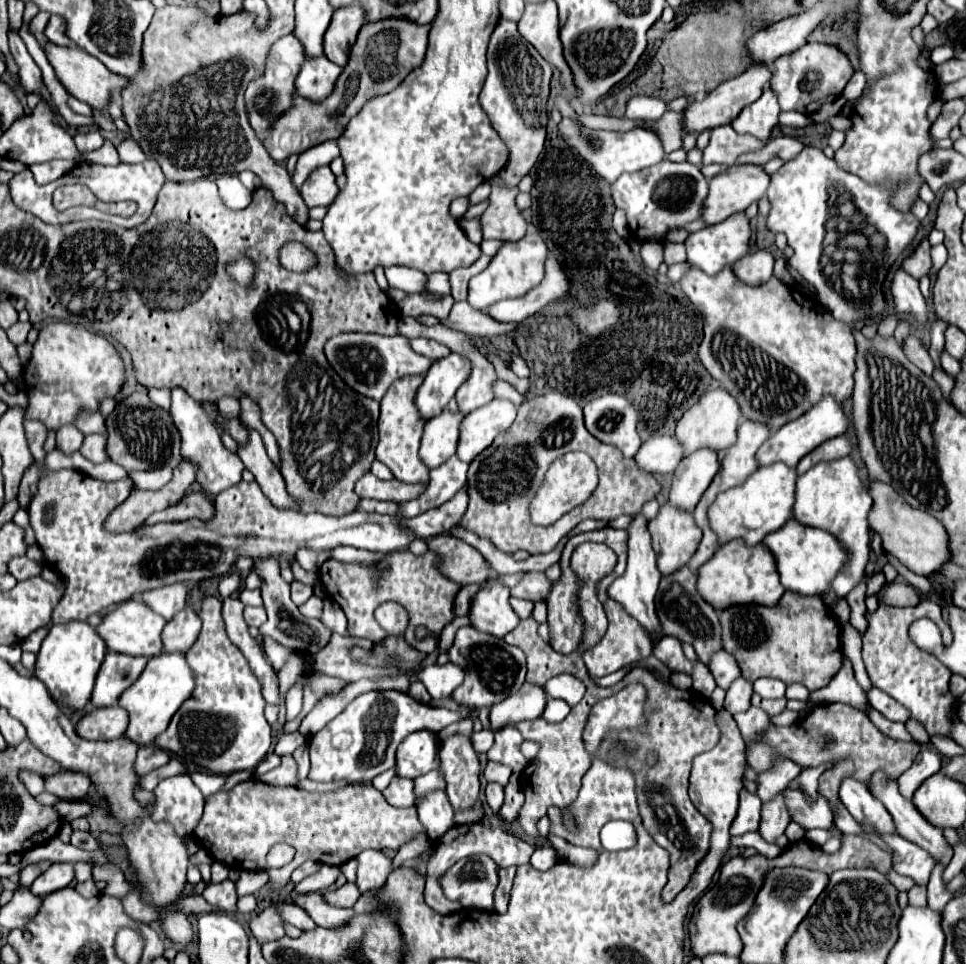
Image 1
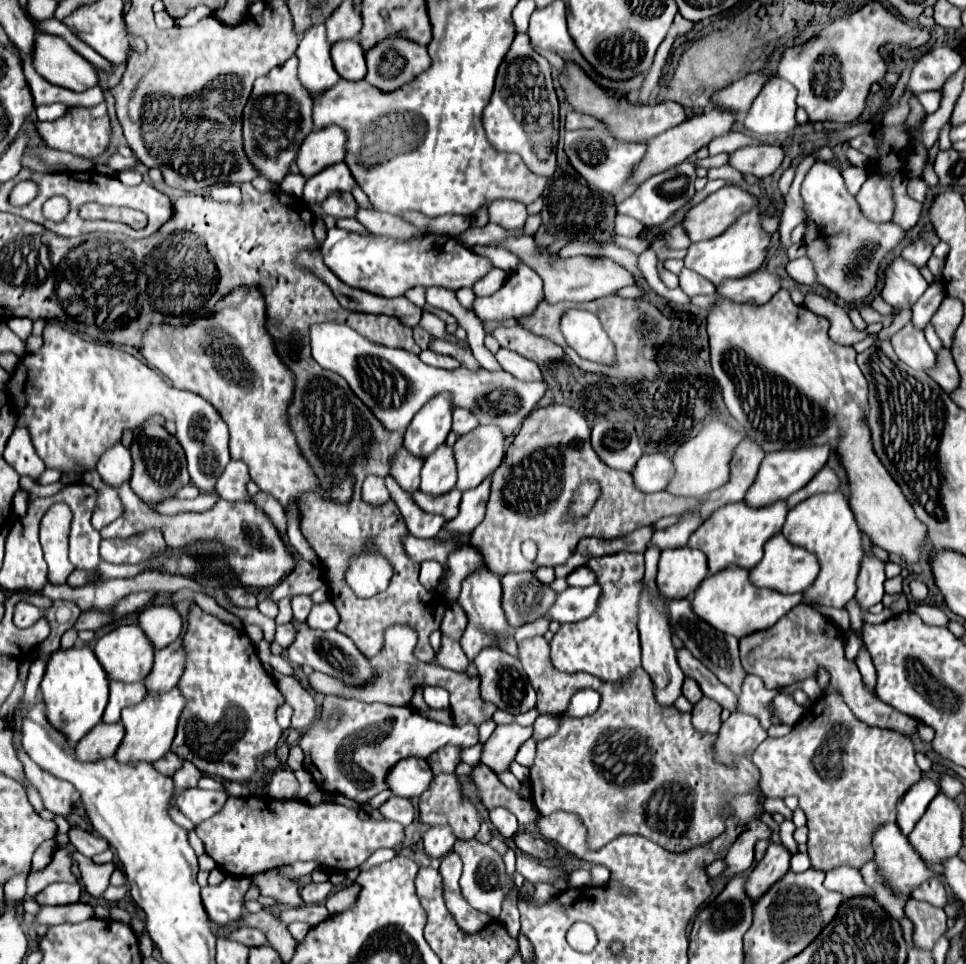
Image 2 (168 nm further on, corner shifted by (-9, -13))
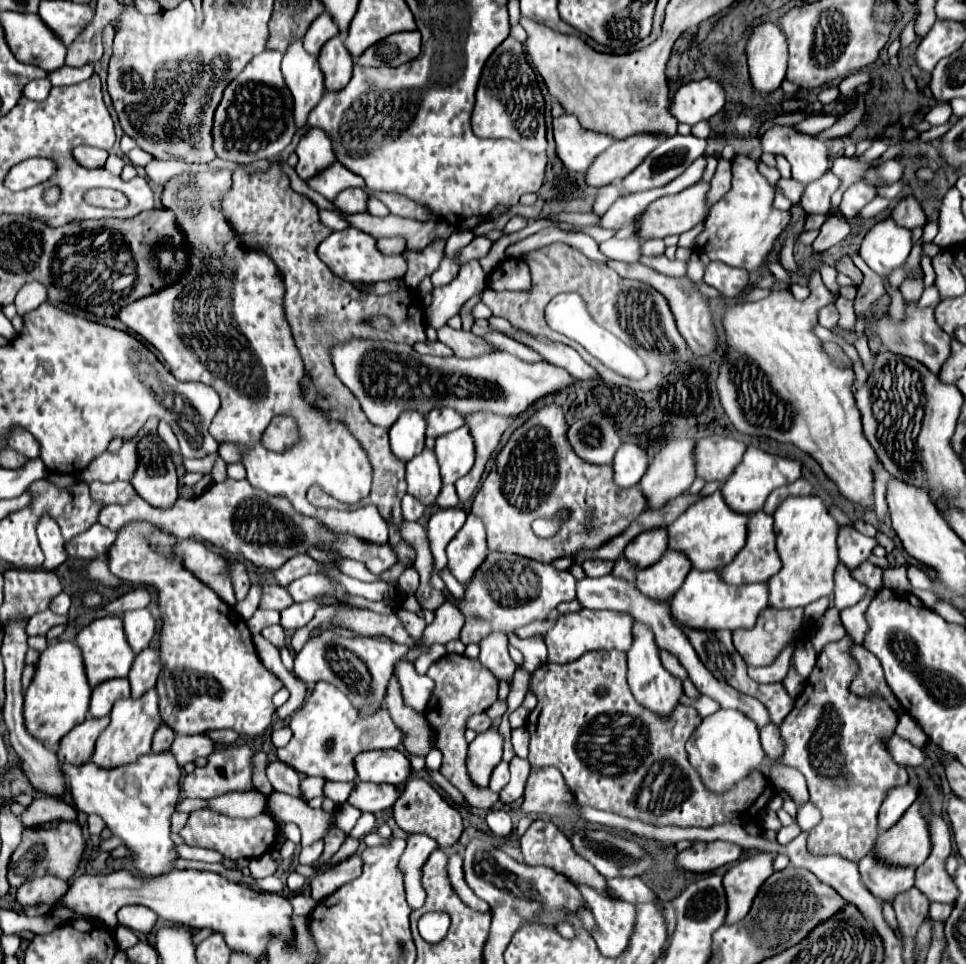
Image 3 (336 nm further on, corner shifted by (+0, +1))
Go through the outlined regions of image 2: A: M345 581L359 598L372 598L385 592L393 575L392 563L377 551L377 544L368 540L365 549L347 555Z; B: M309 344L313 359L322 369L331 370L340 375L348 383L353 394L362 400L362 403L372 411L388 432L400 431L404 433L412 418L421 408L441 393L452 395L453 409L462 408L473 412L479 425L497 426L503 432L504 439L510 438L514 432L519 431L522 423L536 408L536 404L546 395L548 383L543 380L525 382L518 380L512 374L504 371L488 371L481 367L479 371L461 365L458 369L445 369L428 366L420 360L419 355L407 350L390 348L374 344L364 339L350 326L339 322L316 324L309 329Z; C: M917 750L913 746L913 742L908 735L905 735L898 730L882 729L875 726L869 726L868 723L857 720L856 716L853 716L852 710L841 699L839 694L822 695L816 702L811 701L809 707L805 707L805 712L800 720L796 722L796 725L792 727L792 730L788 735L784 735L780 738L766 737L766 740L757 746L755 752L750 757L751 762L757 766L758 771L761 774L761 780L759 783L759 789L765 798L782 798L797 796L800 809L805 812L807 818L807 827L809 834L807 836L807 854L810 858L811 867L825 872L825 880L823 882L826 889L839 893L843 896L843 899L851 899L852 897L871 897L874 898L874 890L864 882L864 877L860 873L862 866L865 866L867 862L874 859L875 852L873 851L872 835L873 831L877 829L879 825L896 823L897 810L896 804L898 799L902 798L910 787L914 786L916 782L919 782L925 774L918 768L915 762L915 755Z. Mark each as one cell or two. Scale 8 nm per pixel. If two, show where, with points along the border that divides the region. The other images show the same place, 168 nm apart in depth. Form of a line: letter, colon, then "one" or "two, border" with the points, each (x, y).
A: one
B: one
C: two, border (859, 869), (850, 865), (840, 865), (825, 872)

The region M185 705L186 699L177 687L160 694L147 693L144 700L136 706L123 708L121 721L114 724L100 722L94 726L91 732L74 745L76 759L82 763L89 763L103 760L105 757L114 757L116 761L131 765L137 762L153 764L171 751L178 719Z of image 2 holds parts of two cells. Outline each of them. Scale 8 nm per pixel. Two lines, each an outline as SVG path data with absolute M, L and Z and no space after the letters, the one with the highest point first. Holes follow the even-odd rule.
M177 687L160 694L147 693L142 702L136 706L123 708L121 711L121 724L124 725L125 736L114 753L116 761L135 765L137 762L153 764L160 760L164 754L171 751L171 744L175 738L178 719L184 710L186 699Z
M121 721L114 724L100 722L74 745L76 759L82 763L89 763L113 757L124 736L125 729Z

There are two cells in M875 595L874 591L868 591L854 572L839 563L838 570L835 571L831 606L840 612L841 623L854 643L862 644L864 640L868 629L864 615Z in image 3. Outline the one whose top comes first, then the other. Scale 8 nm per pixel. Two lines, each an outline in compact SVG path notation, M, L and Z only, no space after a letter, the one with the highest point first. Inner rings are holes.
M839 563L838 570L835 571L834 595L831 596L831 606L841 612L849 608L866 596L867 586L849 571L846 566Z
M868 591L866 596L857 602L857 604L845 608L845 610L840 612L841 623L854 643L862 644L864 640L864 635L868 629L864 615L875 595L876 593L874 591Z

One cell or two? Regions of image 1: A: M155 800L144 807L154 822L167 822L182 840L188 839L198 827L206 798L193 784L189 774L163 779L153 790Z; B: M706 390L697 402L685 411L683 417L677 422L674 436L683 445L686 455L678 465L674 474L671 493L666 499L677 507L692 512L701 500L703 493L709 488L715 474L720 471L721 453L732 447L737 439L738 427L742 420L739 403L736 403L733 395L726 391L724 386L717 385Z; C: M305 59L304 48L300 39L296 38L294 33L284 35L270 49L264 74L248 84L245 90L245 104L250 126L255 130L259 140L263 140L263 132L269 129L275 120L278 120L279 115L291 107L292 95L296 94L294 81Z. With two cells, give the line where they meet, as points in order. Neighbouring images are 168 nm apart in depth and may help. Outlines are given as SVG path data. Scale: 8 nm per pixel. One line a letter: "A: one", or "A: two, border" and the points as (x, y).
A: one
B: two, border (720, 453), (711, 448), (704, 447), (686, 455)
C: one

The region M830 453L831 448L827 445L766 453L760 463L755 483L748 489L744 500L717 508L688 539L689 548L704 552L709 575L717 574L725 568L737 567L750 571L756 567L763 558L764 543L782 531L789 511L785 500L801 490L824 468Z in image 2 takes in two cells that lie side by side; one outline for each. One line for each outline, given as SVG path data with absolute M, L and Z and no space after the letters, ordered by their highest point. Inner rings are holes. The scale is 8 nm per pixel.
M816 445L795 450L777 450L766 453L766 457L760 463L760 469L756 476L755 483L748 489L743 502L748 503L750 508L765 508L776 503L785 501L790 495L801 490L808 484L817 472L824 468L830 456L831 448L827 445Z
M743 501L728 503L712 512L708 520L702 521L701 526L690 535L687 546L704 552L709 575L733 567L750 571L763 558L764 543L781 533L788 511L786 501L776 501L765 508L750 508Z

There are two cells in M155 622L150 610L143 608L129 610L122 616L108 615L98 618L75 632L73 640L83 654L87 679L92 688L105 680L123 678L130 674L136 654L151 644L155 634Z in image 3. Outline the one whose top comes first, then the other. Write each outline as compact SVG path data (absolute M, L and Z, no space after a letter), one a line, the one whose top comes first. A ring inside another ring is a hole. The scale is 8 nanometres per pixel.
M148 608L129 610L121 616L127 642L135 655L151 644L155 634L156 621Z
M108 615L93 620L89 625L77 630L73 640L83 654L87 679L92 688L95 688L101 682L105 682L105 680L123 678L130 674L136 655L135 651L131 649L130 643L127 642L121 616Z

